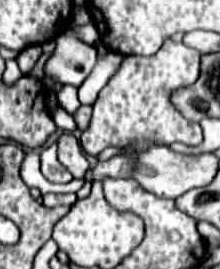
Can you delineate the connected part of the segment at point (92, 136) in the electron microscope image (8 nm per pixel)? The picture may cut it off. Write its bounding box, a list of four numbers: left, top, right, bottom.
[79,39,203,155]

